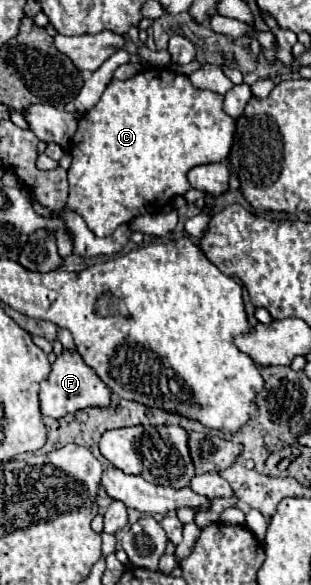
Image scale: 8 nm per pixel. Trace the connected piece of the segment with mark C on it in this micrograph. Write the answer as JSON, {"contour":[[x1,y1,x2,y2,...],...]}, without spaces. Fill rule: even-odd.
{"contour":[[153,67,153,69,143,69,139,71,135,77,125,79,125,81,117,81,113,79,107,89,103,91,99,103,87,111,81,119,79,119,79,129,71,139,71,167,67,171,69,175,69,199,67,199,67,209,71,209,73,213,81,215,87,223,87,227,97,235,97,237,107,237,111,235,119,225,133,221,137,215,143,213,157,213,159,205,169,203,173,197,177,195,185,195,189,191,189,181,187,181,187,171,195,165,203,165,203,163,219,163,225,161,229,157,231,145,233,145,233,133,235,133,235,119,231,119,225,111,223,111,223,95,213,93,213,91,205,91,205,89,197,89,191,85,187,75,179,75,169,71,167,67]]}

